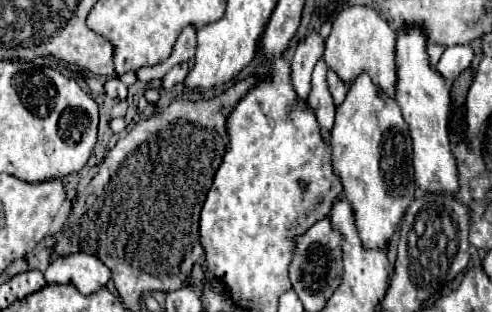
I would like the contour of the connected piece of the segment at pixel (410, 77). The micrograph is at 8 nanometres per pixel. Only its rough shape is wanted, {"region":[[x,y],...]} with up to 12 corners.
{"region":[[397,32],[395,100],[413,140],[415,182],[455,194],[449,88],[427,32]]}

